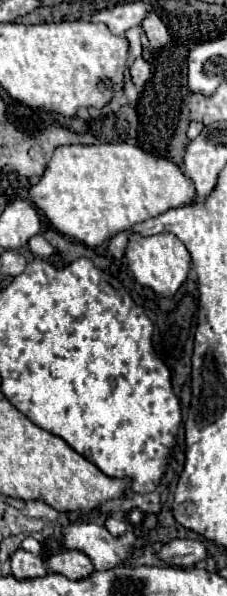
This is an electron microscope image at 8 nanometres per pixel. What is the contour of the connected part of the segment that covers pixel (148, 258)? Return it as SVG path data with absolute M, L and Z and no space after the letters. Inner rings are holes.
M131 233L129 237L129 245L125 251L129 269L133 271L135 279L141 285L149 285L155 293L171 297L177 293L177 289L181 287L181 283L187 277L189 271L189 251L185 249L185 245L171 233L163 233L163 235L149 235L143 237L139 233Z

